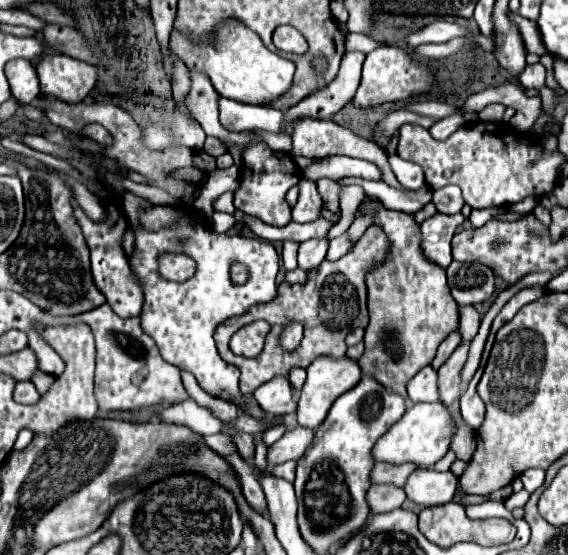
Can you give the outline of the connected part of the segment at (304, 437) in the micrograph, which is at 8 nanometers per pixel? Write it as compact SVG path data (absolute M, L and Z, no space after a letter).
M294 428L290 432L286 432L278 442L274 442L268 448L268 466L276 466L276 464L284 464L288 460L298 460L306 448L312 444L312 436L314 432L308 428Z

